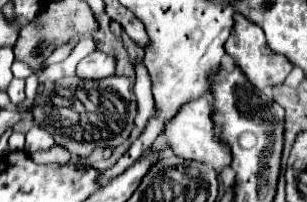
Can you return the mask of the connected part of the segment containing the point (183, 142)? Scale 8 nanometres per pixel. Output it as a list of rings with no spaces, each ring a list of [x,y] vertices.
[[[198,97],[198,101],[186,103],[170,121],[166,121],[162,135],[166,137],[166,143],[172,147],[172,151],[174,151],[178,157],[210,163],[216,171],[220,171],[220,169],[224,169],[226,165],[230,165],[230,149],[228,149],[226,145],[220,145],[220,143],[216,141],[210,115],[212,115],[210,99]]]

